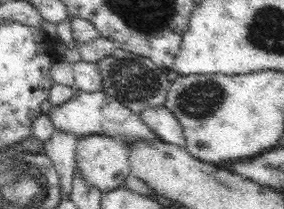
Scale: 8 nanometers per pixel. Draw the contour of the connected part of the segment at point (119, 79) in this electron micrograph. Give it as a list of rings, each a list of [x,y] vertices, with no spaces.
[[[116,48],[112,55],[97,61],[102,75],[102,90],[109,96],[119,100],[125,107],[139,113],[143,109],[163,106],[171,85],[167,80],[166,71],[157,67],[148,58]]]

